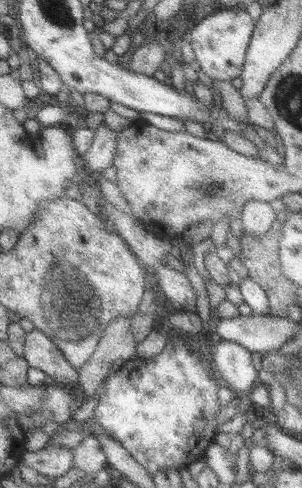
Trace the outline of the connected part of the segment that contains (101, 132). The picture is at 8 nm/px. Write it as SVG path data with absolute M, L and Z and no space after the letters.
M103 123L94 130L89 148L78 157L78 161L87 173L101 174L105 168L112 166L116 149L116 134L117 132L111 131Z

